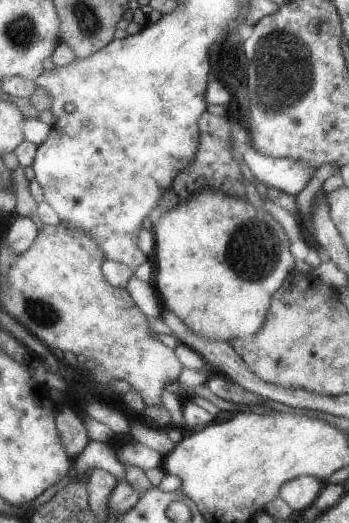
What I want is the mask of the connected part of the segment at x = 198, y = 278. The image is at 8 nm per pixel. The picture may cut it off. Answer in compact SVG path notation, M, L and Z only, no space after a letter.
M207 187L187 201L177 201L151 225L150 232L154 240L152 277L162 308L175 313L189 331L205 335L207 339L227 342L259 331L267 316L271 295L295 267L296 259L289 252L285 231L269 212L253 207L246 199L230 197Z

